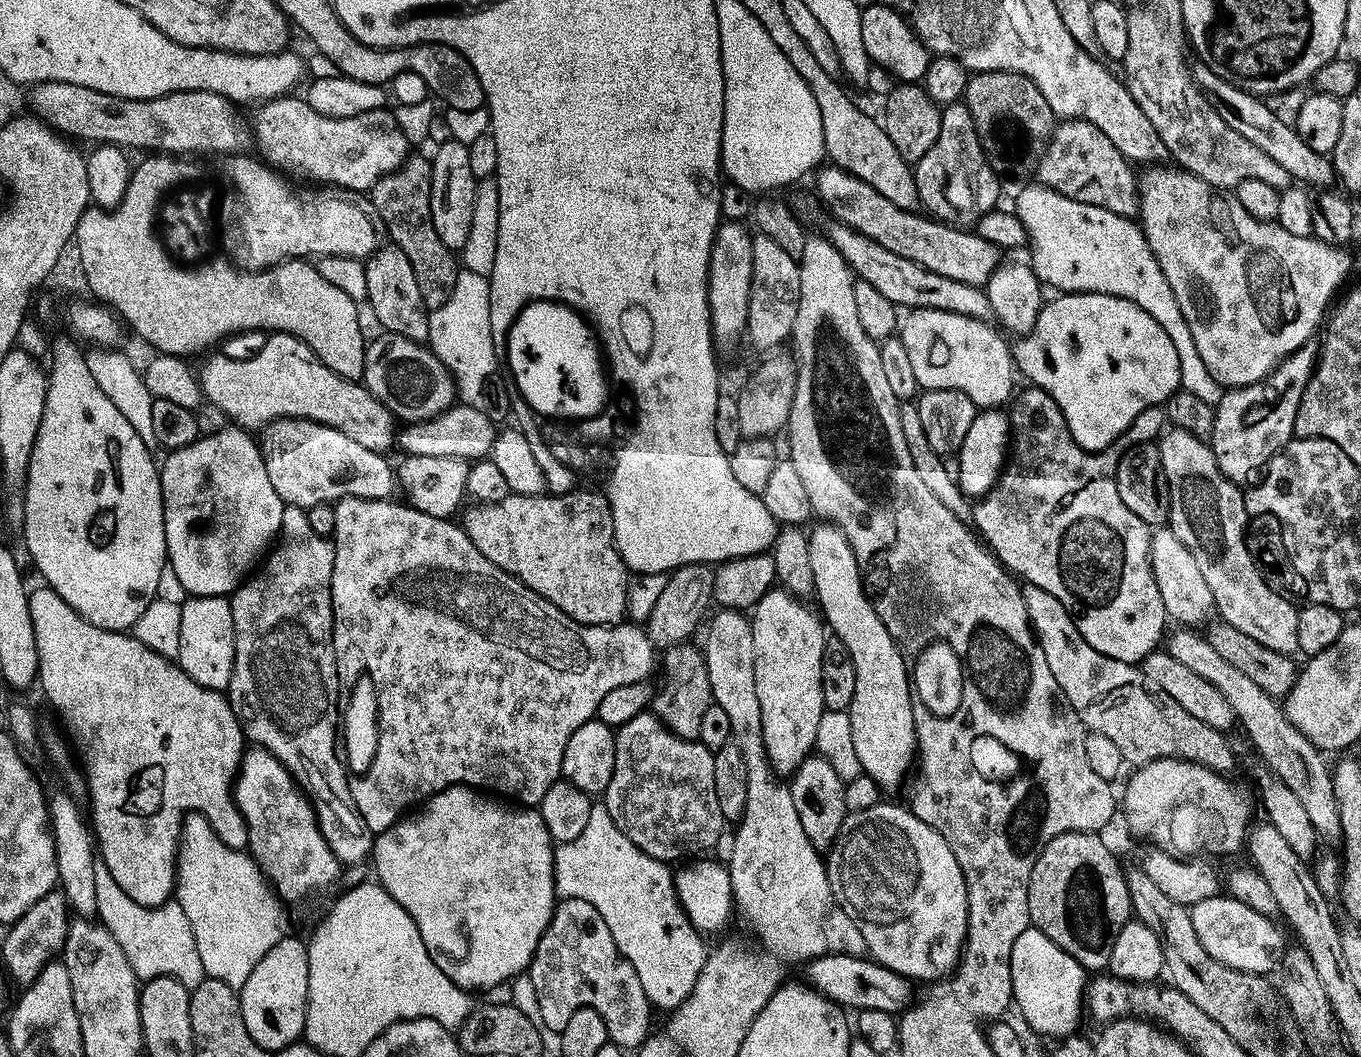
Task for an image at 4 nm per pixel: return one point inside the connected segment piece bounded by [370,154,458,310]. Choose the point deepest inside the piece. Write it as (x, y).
(402, 198)

